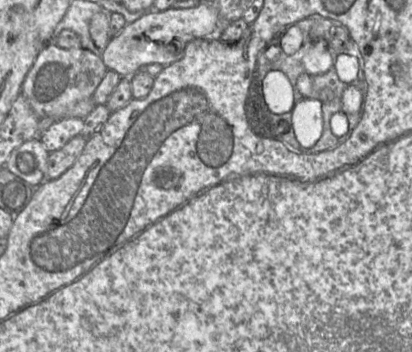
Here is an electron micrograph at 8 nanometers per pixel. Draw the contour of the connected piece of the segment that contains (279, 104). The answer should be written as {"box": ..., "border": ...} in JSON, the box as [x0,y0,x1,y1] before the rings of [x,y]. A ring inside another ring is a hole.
{"box":[262,71,294,114],"border":[[[270,71],[262,82],[262,93],[272,113],[283,114],[294,108],[294,90],[282,71]]]}

